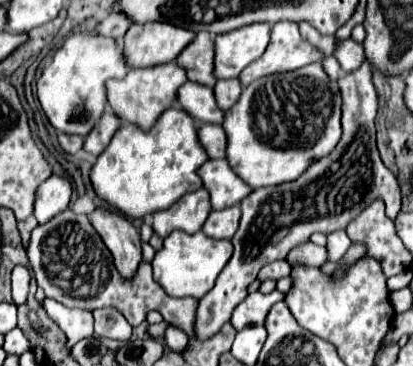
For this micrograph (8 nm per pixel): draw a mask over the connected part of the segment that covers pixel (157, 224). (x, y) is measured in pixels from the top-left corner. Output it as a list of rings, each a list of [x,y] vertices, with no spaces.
[[[205,189],[187,193],[169,209],[157,211],[153,215],[153,231],[161,239],[165,239],[175,229],[181,229],[185,233],[195,233],[201,229],[209,211],[211,203],[209,203],[209,193]]]

